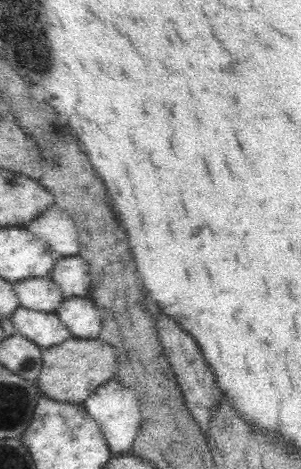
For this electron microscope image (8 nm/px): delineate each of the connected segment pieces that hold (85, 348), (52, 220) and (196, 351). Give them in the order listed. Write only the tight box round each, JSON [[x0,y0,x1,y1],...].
[[34,337,117,403],[26,204,79,261],[155,312,222,438]]

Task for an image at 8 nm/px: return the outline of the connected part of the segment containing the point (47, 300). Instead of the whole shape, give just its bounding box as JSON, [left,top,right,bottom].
[12,276,65,312]

